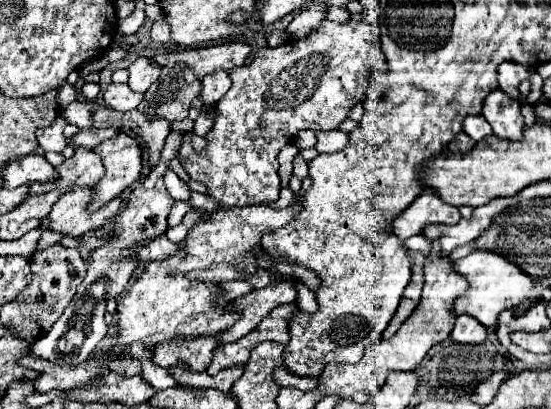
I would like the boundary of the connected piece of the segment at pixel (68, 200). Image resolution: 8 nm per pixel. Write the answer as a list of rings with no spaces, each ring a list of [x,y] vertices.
[[[68,191],[60,195],[60,199],[54,203],[52,211],[48,213],[48,229],[58,231],[68,237],[82,237],[90,229],[98,229],[104,223],[108,223],[116,213],[122,211],[122,201],[116,197],[108,201],[98,211],[90,213],[88,203],[92,199],[92,191]]]

